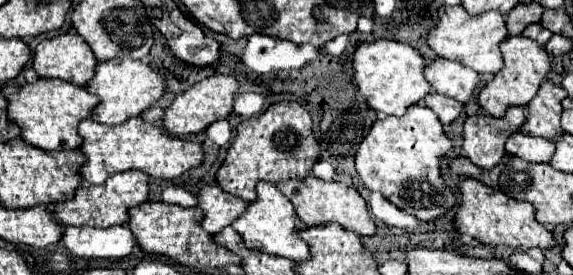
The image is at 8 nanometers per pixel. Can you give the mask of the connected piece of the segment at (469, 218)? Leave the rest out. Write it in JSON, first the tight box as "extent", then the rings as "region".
{"extent":[456,179,556,249],"region":[[[476,179],[460,181],[460,197],[462,205],[456,215],[456,229],[460,233],[472,235],[484,245],[506,245],[506,247],[524,247],[524,249],[552,249],[556,241],[552,233],[536,221],[534,207],[526,201],[514,201],[512,197],[504,195],[502,191],[494,191]]]}

